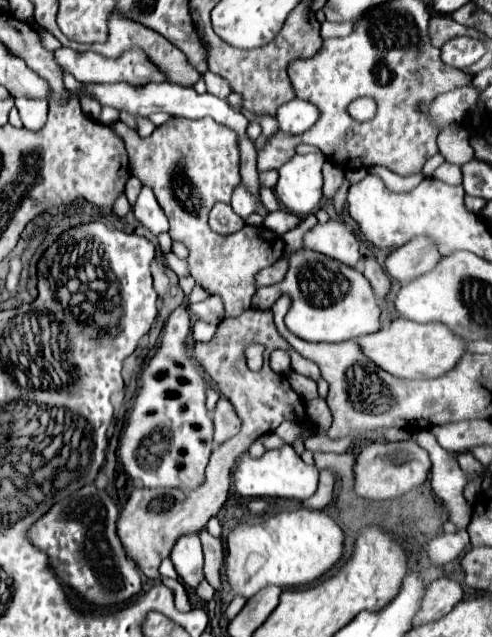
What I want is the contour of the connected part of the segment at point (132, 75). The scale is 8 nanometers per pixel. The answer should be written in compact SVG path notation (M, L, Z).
M60 47L54 51L54 59L56 63L68 71L70 75L76 77L76 81L82 81L82 83L118 83L118 81L128 81L128 83L138 83L138 85L144 85L144 83L160 83L160 81L166 81L166 77L146 59L146 55L142 55L142 51L134 49L134 51L126 51L126 55L118 57L118 59L106 59L98 53L76 53L68 47Z

